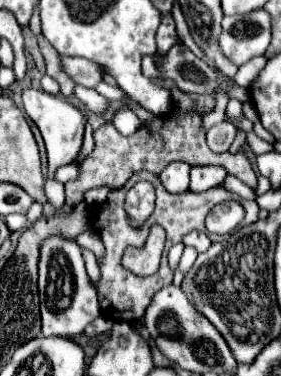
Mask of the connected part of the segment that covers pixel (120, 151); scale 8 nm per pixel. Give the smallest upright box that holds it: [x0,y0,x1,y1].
[65,88,257,206]

